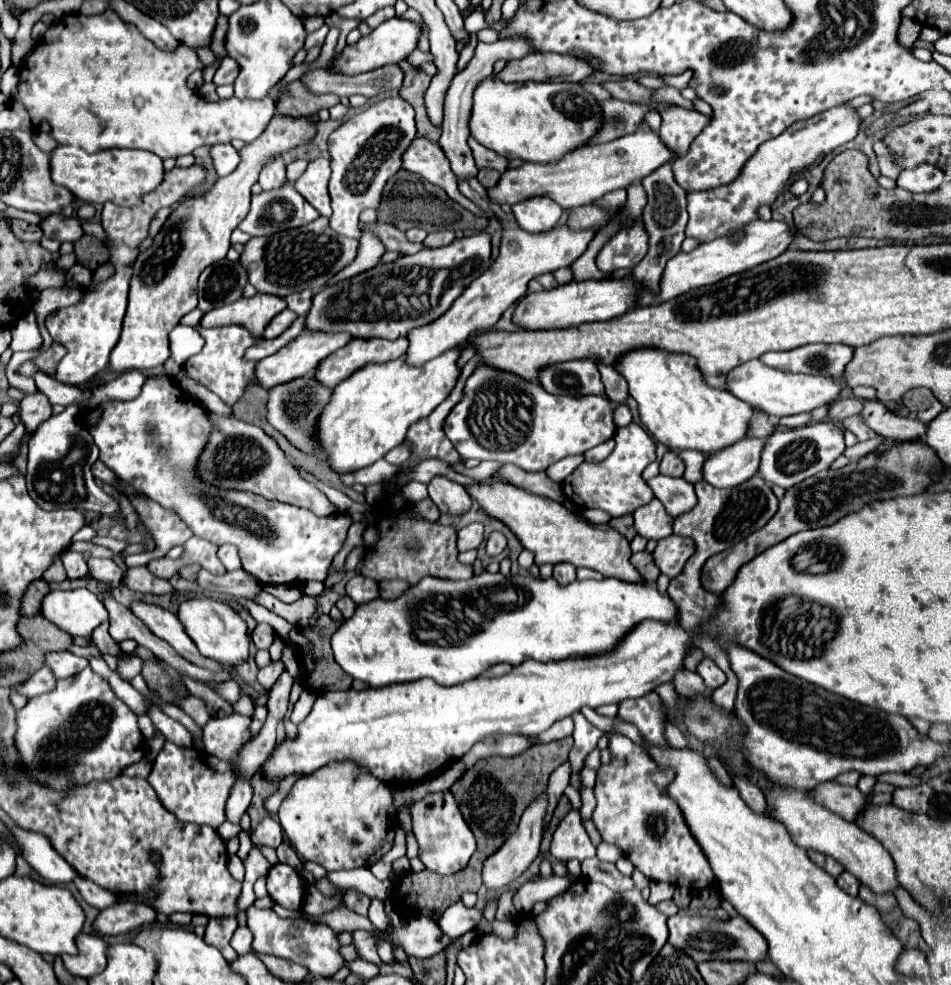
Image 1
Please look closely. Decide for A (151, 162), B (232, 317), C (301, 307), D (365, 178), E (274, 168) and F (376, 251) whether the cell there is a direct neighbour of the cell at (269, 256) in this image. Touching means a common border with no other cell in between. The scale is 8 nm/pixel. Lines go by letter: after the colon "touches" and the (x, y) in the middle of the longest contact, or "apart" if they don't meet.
A: apart
B: touches (271, 293)
C: touches (300, 291)
D: touches (339, 233)
E: apart
F: touches (344, 265)

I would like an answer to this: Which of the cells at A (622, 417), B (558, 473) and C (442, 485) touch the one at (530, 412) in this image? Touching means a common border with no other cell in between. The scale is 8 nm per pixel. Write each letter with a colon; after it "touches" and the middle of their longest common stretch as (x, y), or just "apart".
A: touches (613, 417)
B: touches (563, 458)
C: apart

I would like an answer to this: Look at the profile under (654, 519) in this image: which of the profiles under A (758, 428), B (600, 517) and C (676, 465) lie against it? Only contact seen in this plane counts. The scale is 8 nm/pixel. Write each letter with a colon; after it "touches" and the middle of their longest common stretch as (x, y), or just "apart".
A: apart
B: apart
C: apart

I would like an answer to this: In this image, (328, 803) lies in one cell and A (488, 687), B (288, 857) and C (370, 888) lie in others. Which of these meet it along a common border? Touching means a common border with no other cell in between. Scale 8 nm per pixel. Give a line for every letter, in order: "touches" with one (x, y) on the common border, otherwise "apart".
A: touches (330, 764)
B: touches (294, 849)
C: touches (348, 869)

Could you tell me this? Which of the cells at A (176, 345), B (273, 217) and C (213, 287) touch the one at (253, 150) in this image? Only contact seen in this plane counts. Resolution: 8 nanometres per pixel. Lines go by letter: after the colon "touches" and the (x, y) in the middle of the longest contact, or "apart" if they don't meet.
A: touches (168, 339)
B: touches (247, 212)
C: touches (199, 276)

